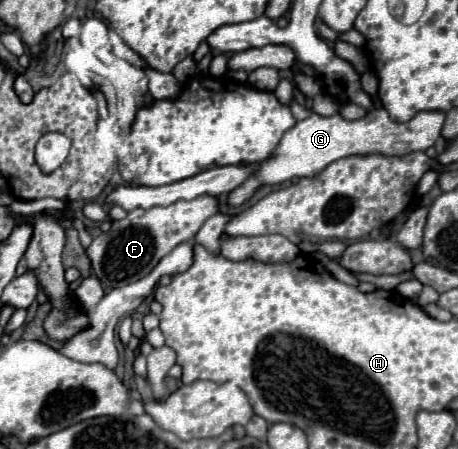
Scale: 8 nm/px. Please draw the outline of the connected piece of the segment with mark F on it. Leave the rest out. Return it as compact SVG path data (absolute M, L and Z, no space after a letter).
M199 196L199 200L189 202L179 200L171 206L159 206L151 210L135 208L123 220L113 222L111 230L99 234L85 250L87 258L93 264L93 274L105 288L119 288L141 280L177 244L193 240L203 222L213 214L217 214L217 200L213 196Z

